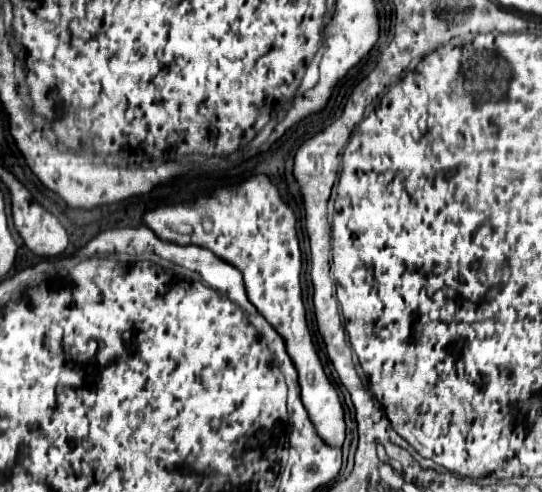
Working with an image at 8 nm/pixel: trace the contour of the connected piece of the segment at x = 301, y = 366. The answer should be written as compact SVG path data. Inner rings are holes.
M256 175L250 177L248 181L244 181L238 187L230 187L230 189L218 189L214 191L212 197L202 197L194 203L184 203L184 205L162 205L154 211L148 211L144 215L144 223L164 241L172 241L178 245L198 245L204 249L210 249L214 255L218 255L220 259L228 261L230 265L234 265L236 269L242 271L244 275L244 285L248 291L248 299L250 303L254 303L254 307L258 309L258 313L282 335L282 339L286 341L286 349L290 359L294 361L294 367L300 375L300 389L302 389L302 403L318 431L318 435L328 441L330 445L342 447L344 443L344 411L342 411L342 403L338 399L336 389L332 387L332 383L328 381L324 367L320 363L320 357L314 349L312 343L312 335L306 323L306 309L302 303L302 289L300 289L300 247L298 247L298 237L296 237L296 217L292 213L292 209L284 203L284 199L280 197L276 185L266 177L266 175ZM204 219L210 219L210 227L204 227ZM188 225L188 229L184 231L182 227Z

